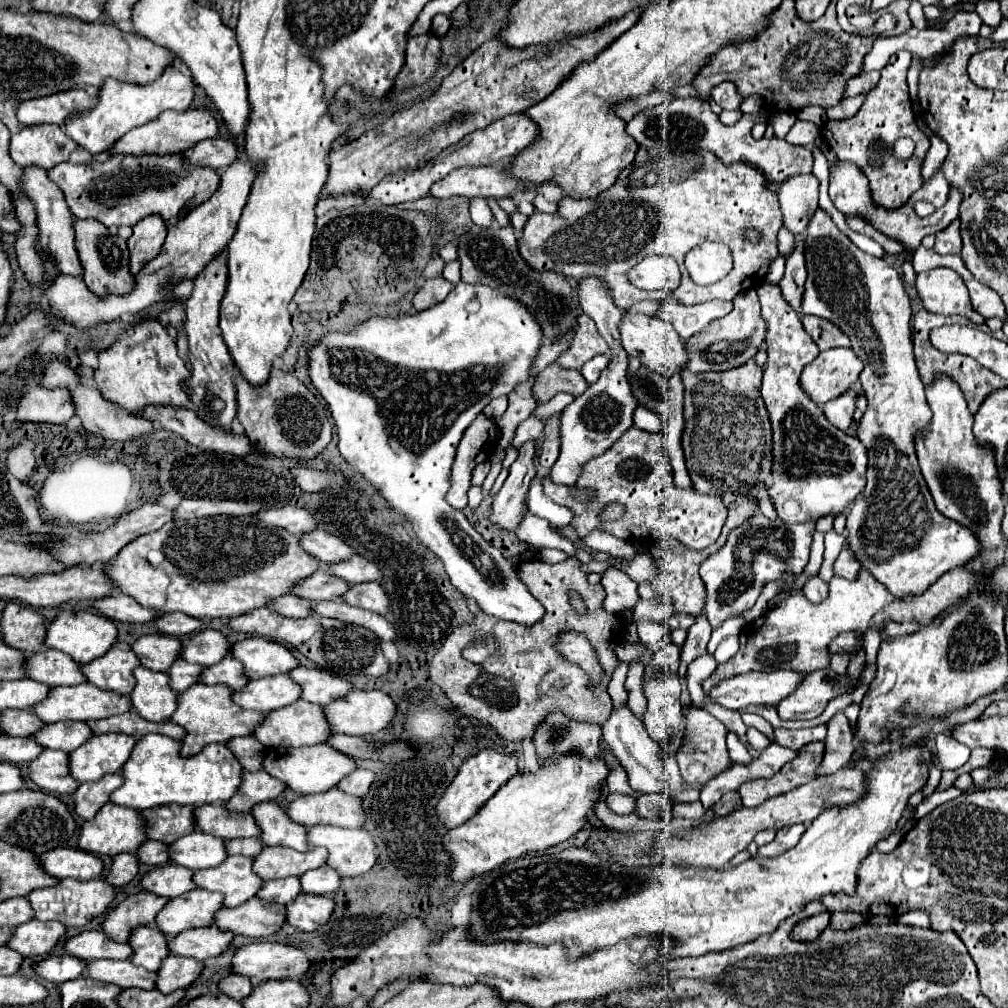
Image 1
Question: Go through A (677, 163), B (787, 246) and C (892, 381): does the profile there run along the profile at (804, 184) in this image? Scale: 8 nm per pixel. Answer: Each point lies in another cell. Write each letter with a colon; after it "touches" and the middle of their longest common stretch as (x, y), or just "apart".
A: touches (779, 208)
B: touches (789, 231)
C: touches (807, 220)

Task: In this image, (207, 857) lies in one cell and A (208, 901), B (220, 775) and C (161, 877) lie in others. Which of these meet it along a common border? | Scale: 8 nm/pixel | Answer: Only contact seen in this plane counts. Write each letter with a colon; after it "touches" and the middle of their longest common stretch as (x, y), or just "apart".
A: apart
B: apart
C: touches (183, 865)

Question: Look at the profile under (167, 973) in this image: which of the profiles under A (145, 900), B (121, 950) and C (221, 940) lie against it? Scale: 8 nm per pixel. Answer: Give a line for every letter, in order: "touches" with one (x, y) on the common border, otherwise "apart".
A: apart
B: apart
C: touches (190, 957)

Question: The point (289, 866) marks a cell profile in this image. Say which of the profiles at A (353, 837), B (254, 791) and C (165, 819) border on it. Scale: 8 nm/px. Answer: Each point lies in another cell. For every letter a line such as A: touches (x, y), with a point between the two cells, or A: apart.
A: touches (326, 849)
B: apart
C: apart

